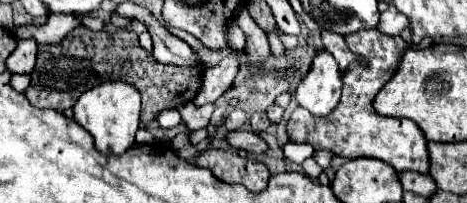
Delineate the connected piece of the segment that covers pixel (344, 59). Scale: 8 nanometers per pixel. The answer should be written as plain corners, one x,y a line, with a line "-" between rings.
321,31
321,39
323,39
323,47
335,57
335,61
339,63
339,69
345,71
349,63
353,61
363,62
363,58
360,55
356,55
349,51
347,43
345,43
345,37
341,37
339,33
333,33
333,31

